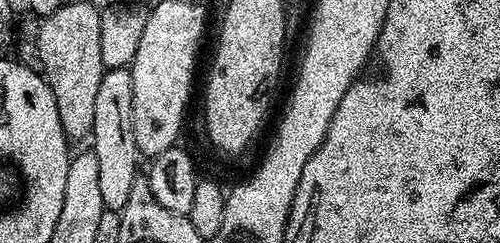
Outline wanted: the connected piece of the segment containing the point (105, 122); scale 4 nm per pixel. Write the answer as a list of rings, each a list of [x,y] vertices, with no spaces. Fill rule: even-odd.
[[[106,69],[95,98],[95,123],[91,134],[91,151],[99,163],[99,192],[106,210],[120,211],[127,203],[139,176],[137,144],[133,122],[133,92],[129,69]]]

